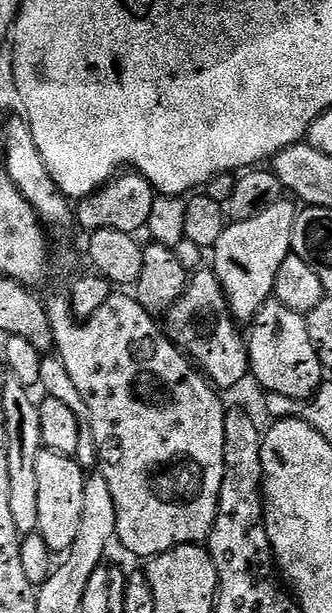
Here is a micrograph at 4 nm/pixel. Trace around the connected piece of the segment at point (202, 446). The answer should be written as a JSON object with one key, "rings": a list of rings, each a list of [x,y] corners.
{"rings":[[[111,294],[108,302],[100,306],[98,313],[92,317],[94,321],[94,348],[90,348],[90,356],[78,356],[78,360],[70,360],[68,374],[80,390],[89,413],[92,414],[92,429],[96,445],[99,446],[98,465],[100,473],[107,479],[108,487],[112,490],[112,499],[116,508],[117,543],[122,543],[134,556],[153,558],[162,552],[179,548],[181,544],[198,544],[209,537],[214,519],[218,513],[220,486],[224,478],[224,418],[226,408],[217,391],[212,387],[205,375],[188,359],[181,348],[175,346],[166,335],[163,325],[158,324],[155,317],[133,295],[118,296]]]}

